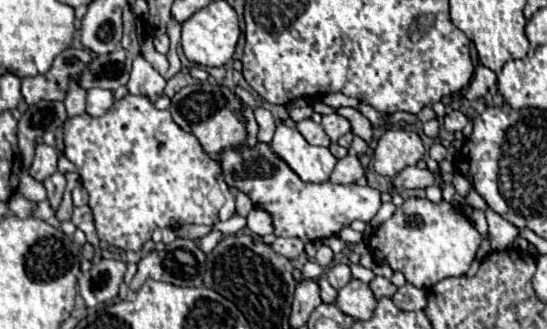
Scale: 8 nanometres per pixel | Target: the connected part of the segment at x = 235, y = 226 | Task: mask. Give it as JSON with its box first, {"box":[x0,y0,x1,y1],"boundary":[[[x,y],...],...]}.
{"box":[213,214,246,235],"boundary":[[[235,214],[227,221],[214,224],[213,231],[220,231],[224,235],[236,234],[244,227],[246,227],[246,218]]]}

